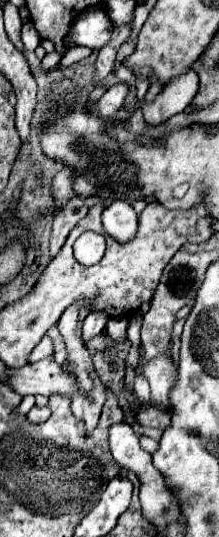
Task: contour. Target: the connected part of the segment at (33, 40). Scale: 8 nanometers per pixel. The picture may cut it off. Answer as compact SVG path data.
M26 21L22 25L22 43L24 43L26 51L34 51L40 45L40 37L38 37L38 33L30 21Z

